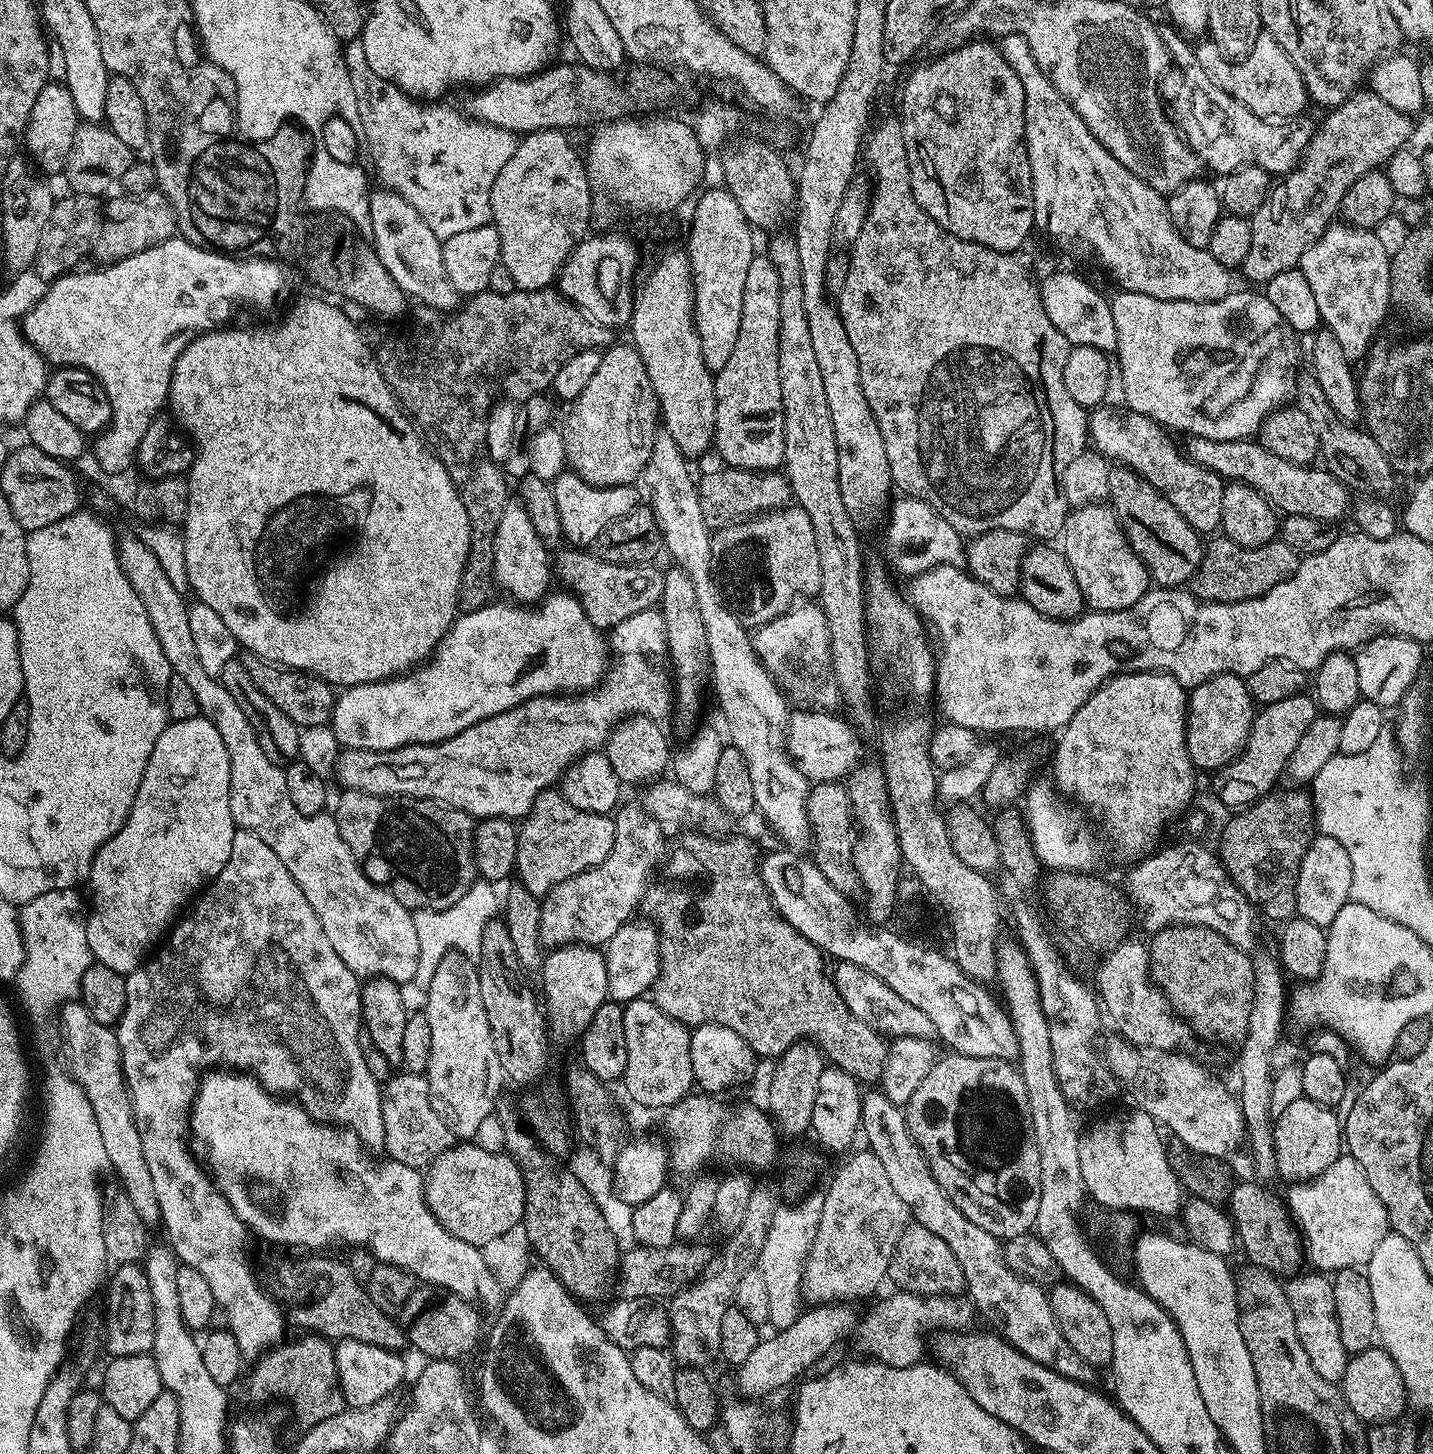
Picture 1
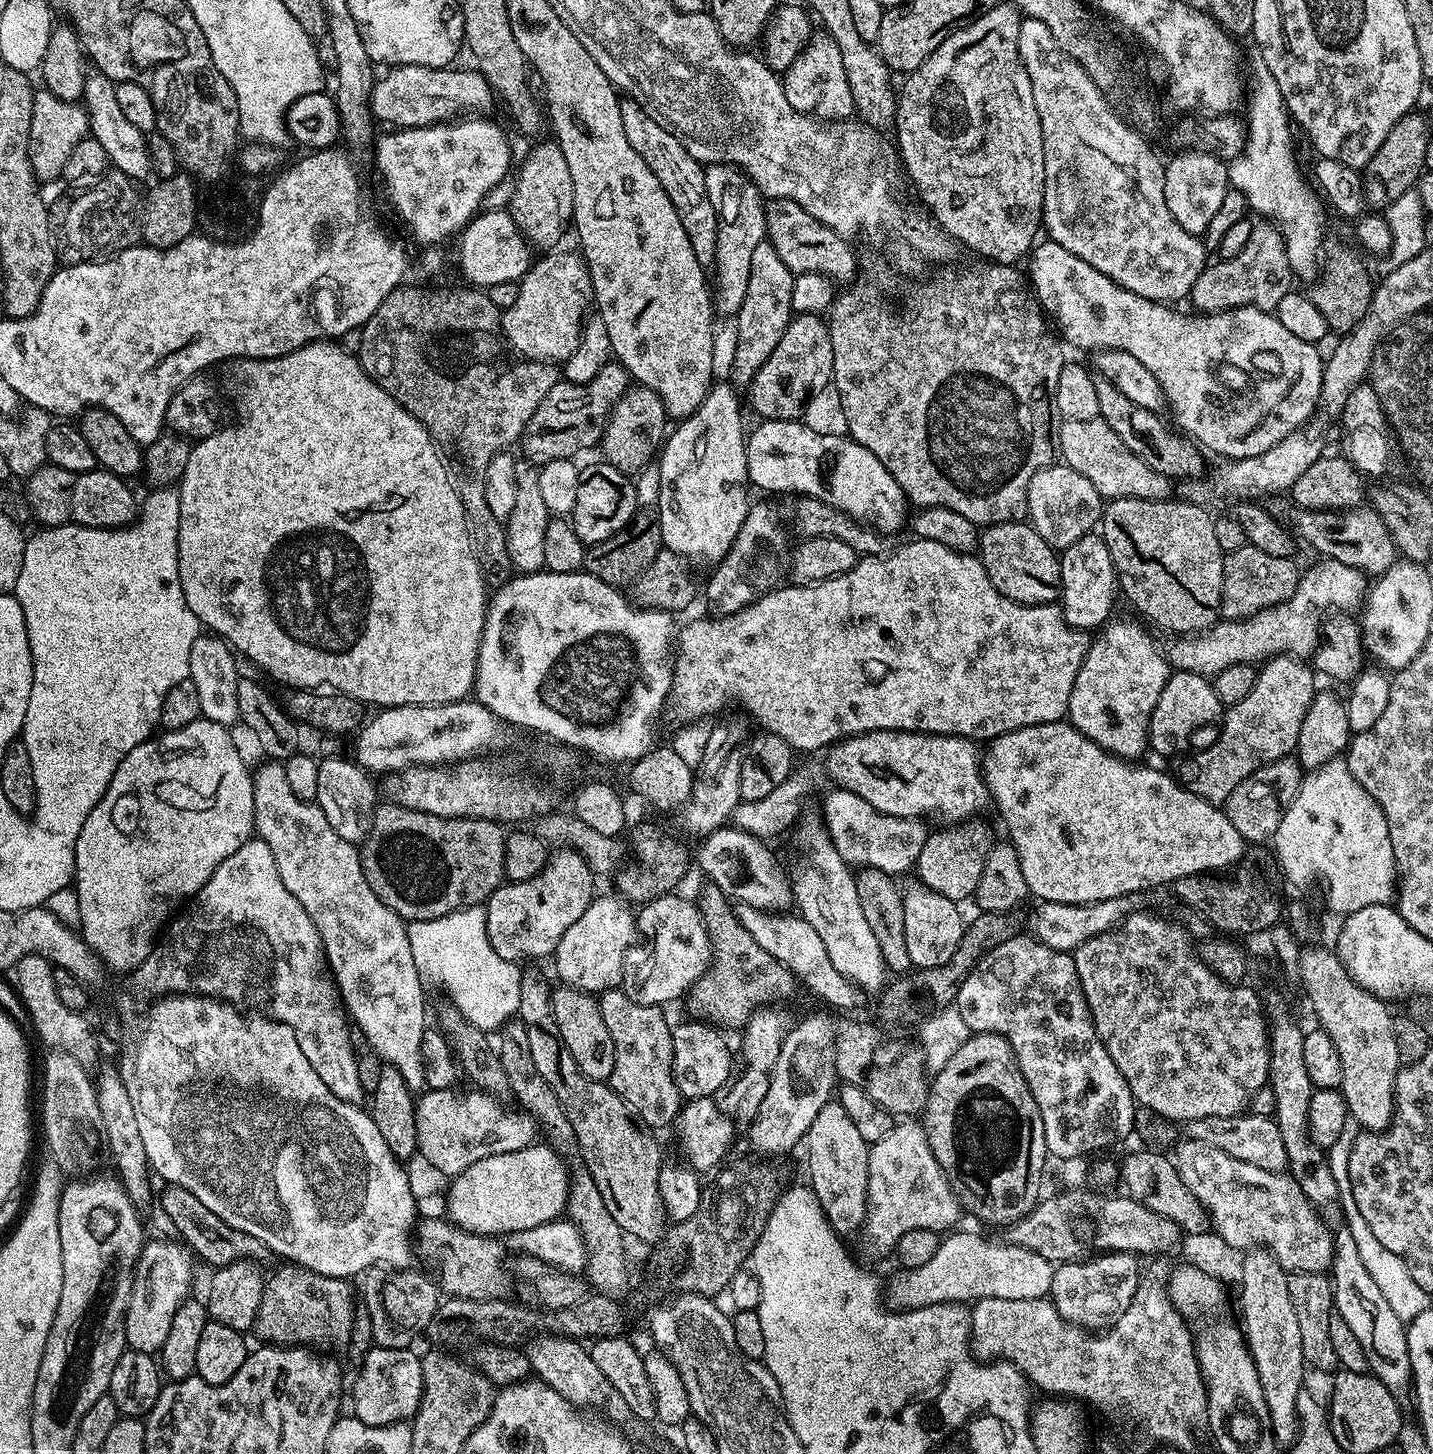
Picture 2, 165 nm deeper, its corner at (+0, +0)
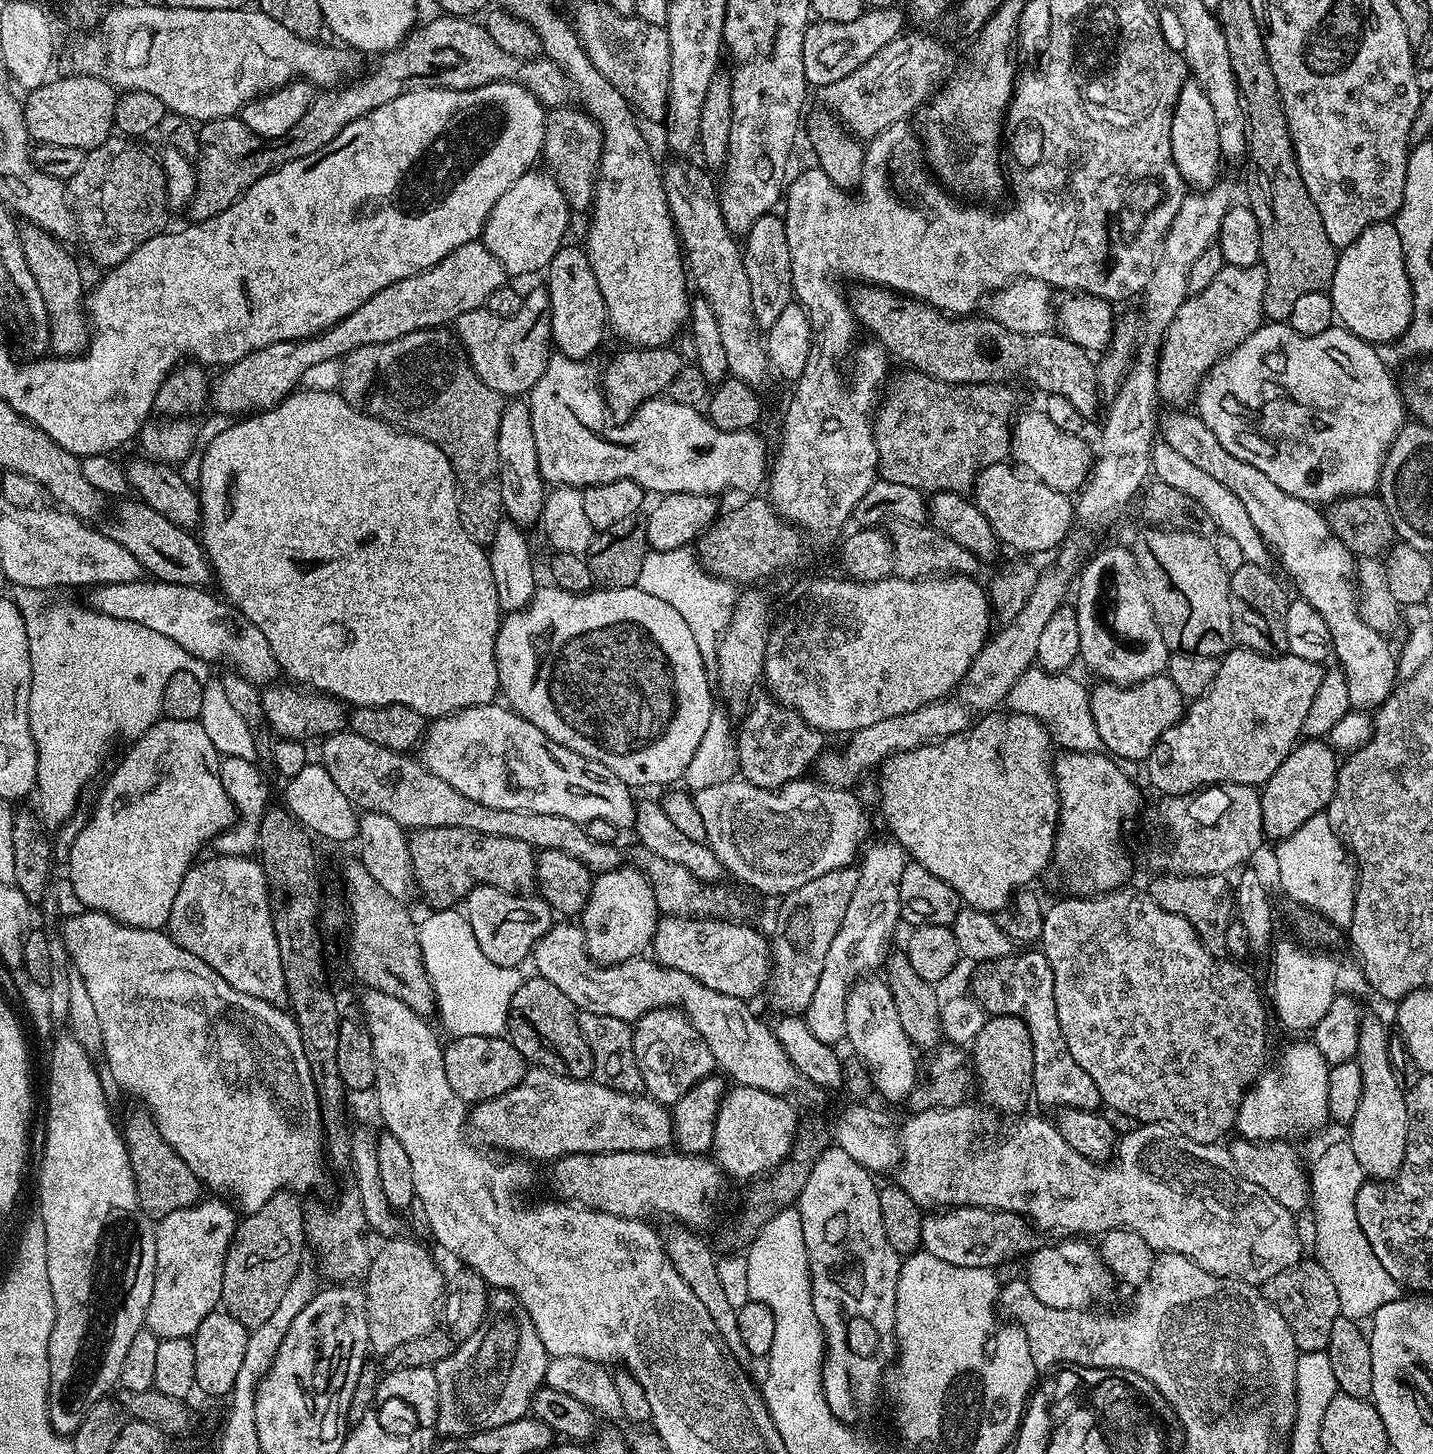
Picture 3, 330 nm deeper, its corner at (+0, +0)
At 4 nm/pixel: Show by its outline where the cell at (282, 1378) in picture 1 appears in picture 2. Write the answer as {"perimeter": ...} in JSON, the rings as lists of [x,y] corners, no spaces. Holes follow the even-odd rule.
{"perimeter":[[[291,1262],[281,1263],[276,1273],[267,1277],[261,1306],[257,1312],[254,1335],[268,1346],[311,1346],[316,1350],[344,1350],[350,1342],[351,1327],[354,1325],[358,1292],[352,1289],[353,1281],[348,1278],[334,1278],[318,1274],[314,1270]]]}

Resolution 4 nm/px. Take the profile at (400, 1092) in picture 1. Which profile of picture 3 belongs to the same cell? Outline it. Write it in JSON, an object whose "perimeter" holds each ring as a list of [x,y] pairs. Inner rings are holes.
{"perimeter":[[[535,1066],[529,1067],[522,1082],[518,1082],[514,1090],[506,1090],[506,1094],[498,1098],[483,1100],[481,1104],[475,1105],[470,1112],[470,1128],[474,1136],[476,1131],[475,1139],[481,1145],[489,1144],[484,1145],[489,1149],[505,1148],[508,1152],[517,1152],[520,1155],[517,1157],[532,1162],[555,1162],[561,1156],[595,1152],[660,1152],[667,1149],[674,1140],[671,1111],[651,1096],[619,1092],[605,1084],[596,1083],[592,1078],[575,1080]]]}

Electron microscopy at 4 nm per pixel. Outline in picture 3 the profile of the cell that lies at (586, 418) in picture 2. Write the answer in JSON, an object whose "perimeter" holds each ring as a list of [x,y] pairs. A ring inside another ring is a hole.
{"perimeter":[[[664,345],[654,348],[626,348],[616,355],[602,376],[602,391],[608,405],[608,412],[615,423],[628,421],[646,400],[655,399],[667,391],[674,378],[684,367],[684,361],[674,350]]]}

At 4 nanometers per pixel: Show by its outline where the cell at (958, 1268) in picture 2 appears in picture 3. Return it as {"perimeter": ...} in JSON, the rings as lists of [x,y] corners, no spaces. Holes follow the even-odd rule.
{"perimeter":[[[1064,1238],[1061,1244],[1048,1244],[1036,1249],[1027,1257],[1028,1273],[1026,1279],[1030,1290],[1046,1306],[1054,1306],[1058,1310],[1079,1308],[1088,1310],[1095,1300],[1104,1300],[1112,1292],[1114,1277],[1104,1266],[1099,1251],[1087,1244],[1084,1238]]]}

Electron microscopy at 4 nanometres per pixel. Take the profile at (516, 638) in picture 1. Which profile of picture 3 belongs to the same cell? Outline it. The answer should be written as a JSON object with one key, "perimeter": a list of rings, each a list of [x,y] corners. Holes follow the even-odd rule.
{"perimeter":[[[555,586],[547,587],[548,588],[541,587],[539,591],[537,591],[535,598],[533,598],[525,608],[520,609],[518,612],[507,613],[500,621],[500,629],[498,630],[498,638],[496,639],[496,665],[498,666],[498,678],[500,679],[500,692],[502,696],[505,696],[503,699],[507,701],[513,712],[518,713],[522,718],[526,718],[526,722],[538,726],[538,730],[542,730],[542,734],[546,734],[554,742],[558,742],[562,746],[566,746],[570,750],[574,750],[594,762],[602,762],[602,766],[614,770],[614,774],[618,774],[618,778],[622,778],[622,782],[626,782],[629,786],[635,786],[637,789],[639,789],[638,787],[648,788],[651,784],[668,784],[664,786],[672,786],[677,782],[683,781],[686,768],[690,766],[690,762],[693,761],[694,752],[698,750],[698,746],[701,745],[702,738],[706,735],[706,728],[710,726],[710,718],[714,715],[714,708],[712,708],[714,684],[713,681],[712,684],[708,681],[708,672],[710,676],[709,665],[702,662],[702,654],[698,650],[698,642],[694,638],[694,634],[690,634],[690,626],[686,626],[686,621],[682,619],[682,614],[678,614],[678,610],[674,610],[674,606],[670,606],[670,602],[662,602],[662,598],[654,598],[654,594],[646,594],[641,588],[637,587],[605,588],[600,586],[595,590],[589,590],[587,592],[568,592],[565,588],[557,588]]]}

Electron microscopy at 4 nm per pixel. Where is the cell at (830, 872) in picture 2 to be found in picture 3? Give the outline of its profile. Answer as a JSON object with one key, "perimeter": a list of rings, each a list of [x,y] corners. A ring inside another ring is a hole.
{"perimeter":[[[860,978],[848,989],[846,1002],[846,1040],[852,1043],[857,1057],[872,1076],[872,1087],[881,1092],[888,1100],[907,1101],[918,1083],[918,1064],[914,1046],[902,1030],[902,1022],[898,1018],[898,1009],[894,1006],[894,998],[890,994],[887,983],[880,980],[864,980]]]}

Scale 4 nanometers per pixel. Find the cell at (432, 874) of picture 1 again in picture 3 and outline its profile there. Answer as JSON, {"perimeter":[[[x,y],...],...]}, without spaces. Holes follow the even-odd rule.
{"perimeter":[[[418,828],[408,837],[408,849],[415,887],[421,888],[425,898],[433,900],[436,906],[459,905],[480,884],[497,888],[510,896],[526,896],[536,888],[537,849],[526,842],[518,842],[518,838],[494,838],[494,834],[478,834],[461,828]]]}

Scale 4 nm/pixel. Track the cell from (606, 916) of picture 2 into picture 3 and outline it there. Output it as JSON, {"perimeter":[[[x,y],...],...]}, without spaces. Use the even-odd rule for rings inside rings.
{"perimeter":[[[621,866],[599,873],[593,879],[590,898],[578,917],[578,923],[584,930],[588,953],[597,964],[621,964],[624,960],[637,959],[643,953],[640,951],[651,945],[661,916],[647,875],[638,868]]]}

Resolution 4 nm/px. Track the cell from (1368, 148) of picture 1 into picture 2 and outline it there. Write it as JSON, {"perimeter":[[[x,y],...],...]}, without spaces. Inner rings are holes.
{"perimeter":[[[1271,222],[1257,223],[1250,234],[1250,242],[1242,246],[1237,256],[1217,259],[1215,263],[1205,267],[1192,287],[1190,303],[1196,307],[1193,309],[1197,313],[1225,312],[1231,308],[1260,308],[1264,312],[1272,312],[1284,295],[1293,291],[1294,273],[1286,254],[1284,236]]]}

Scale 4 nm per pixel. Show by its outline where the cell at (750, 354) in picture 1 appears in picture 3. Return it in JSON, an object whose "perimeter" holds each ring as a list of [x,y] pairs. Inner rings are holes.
{"perimeter":[[[776,214],[758,218],[754,226],[746,234],[743,241],[744,265],[746,278],[750,278],[750,298],[754,301],[754,316],[761,329],[767,330],[778,322],[778,314],[793,303],[794,293],[791,278],[791,254],[786,238],[786,226],[783,219]]]}

